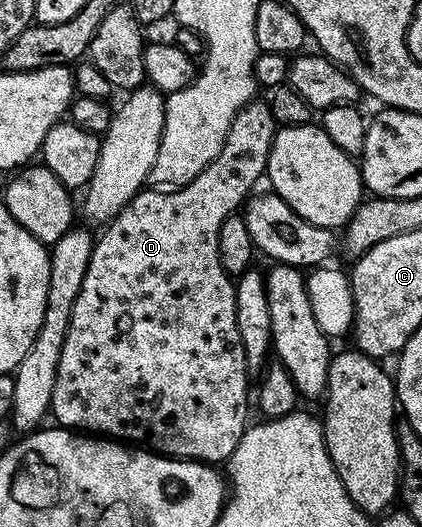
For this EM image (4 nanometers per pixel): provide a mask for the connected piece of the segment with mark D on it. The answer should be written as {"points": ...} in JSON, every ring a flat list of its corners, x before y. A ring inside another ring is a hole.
{"points":[[261,97,251,99,238,110,236,117,232,117,232,125,228,125,228,137,224,137,224,145,220,145,220,153,216,153,212,162,192,182,167,191,162,189,139,191,132,202,122,207,119,215,114,216,101,228,102,236,100,234,97,236,92,249,92,257,88,261,88,273,84,273,84,285,80,285,80,293,72,305,72,317,68,321,64,349,60,349,60,365,56,369,56,385,50,402,50,411,52,419,54,415,55,424,67,429,77,429,82,433,101,433,103,436,113,437,118,441,129,441,131,444,141,445,143,448,172,459,193,459,195,463,211,465,222,465,229,460,236,445,240,445,240,437,248,426,248,420,246,420,248,368,244,357,244,345,240,341,240,329,236,325,236,297,234,296,236,283,220,265,218,238,223,221,235,214,251,198,258,178,261,180,265,176,268,153,272,153,275,130,276,124,269,102]]}

